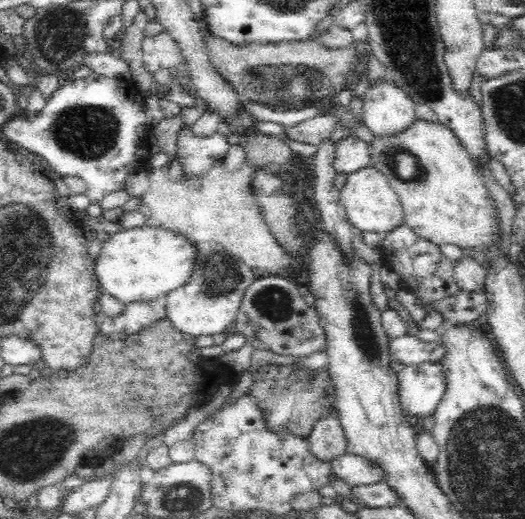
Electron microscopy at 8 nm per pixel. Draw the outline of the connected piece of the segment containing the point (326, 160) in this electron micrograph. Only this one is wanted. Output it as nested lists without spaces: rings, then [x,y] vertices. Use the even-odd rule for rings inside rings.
[[[323,138],[314,154],[315,163],[315,186],[313,190],[314,205],[317,206],[318,214],[325,231],[337,239],[339,249],[350,257],[353,251],[353,226],[347,220],[345,210],[340,202],[340,191],[333,183],[337,172],[334,170],[334,155],[336,143],[333,138]]]

